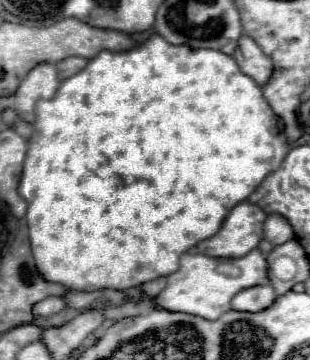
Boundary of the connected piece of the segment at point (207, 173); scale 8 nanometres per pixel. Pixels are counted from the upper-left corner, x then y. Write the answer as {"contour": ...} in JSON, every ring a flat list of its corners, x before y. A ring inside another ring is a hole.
{"contour":[[152,34,140,46,124,52,102,50,96,58,88,60,86,68,64,80,54,98,40,100,36,104,34,134,30,138,30,148,26,152,24,172,18,188,22,198,28,202,26,222,30,228,36,268,48,282,62,282,64,286,70,286,70,290,128,290,158,276,168,276,178,270,178,260,186,250,220,230,228,210,232,210,238,202,244,202,262,182,262,178,274,172,276,164,280,166,288,152,290,144,280,130,280,118,272,112,262,88,250,76,240,72,232,56,210,48,190,48,186,44,174,46,158,34]]}

